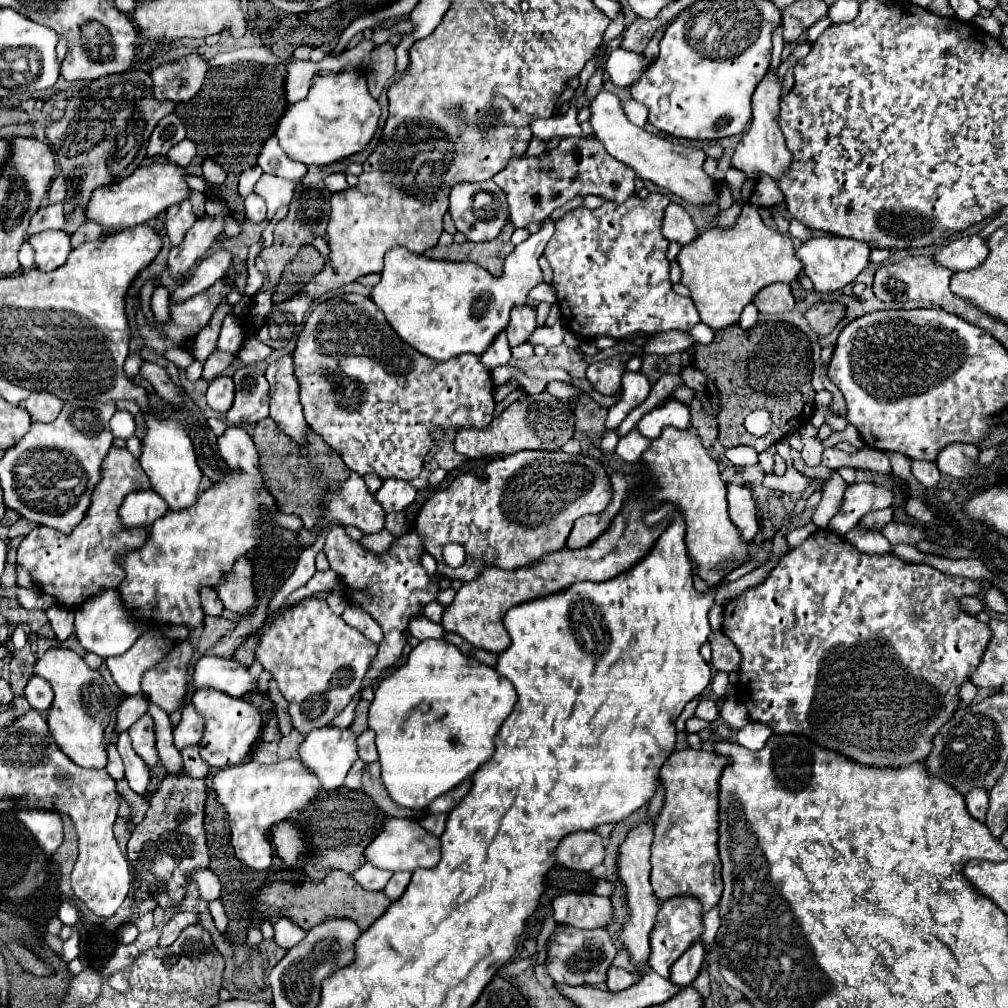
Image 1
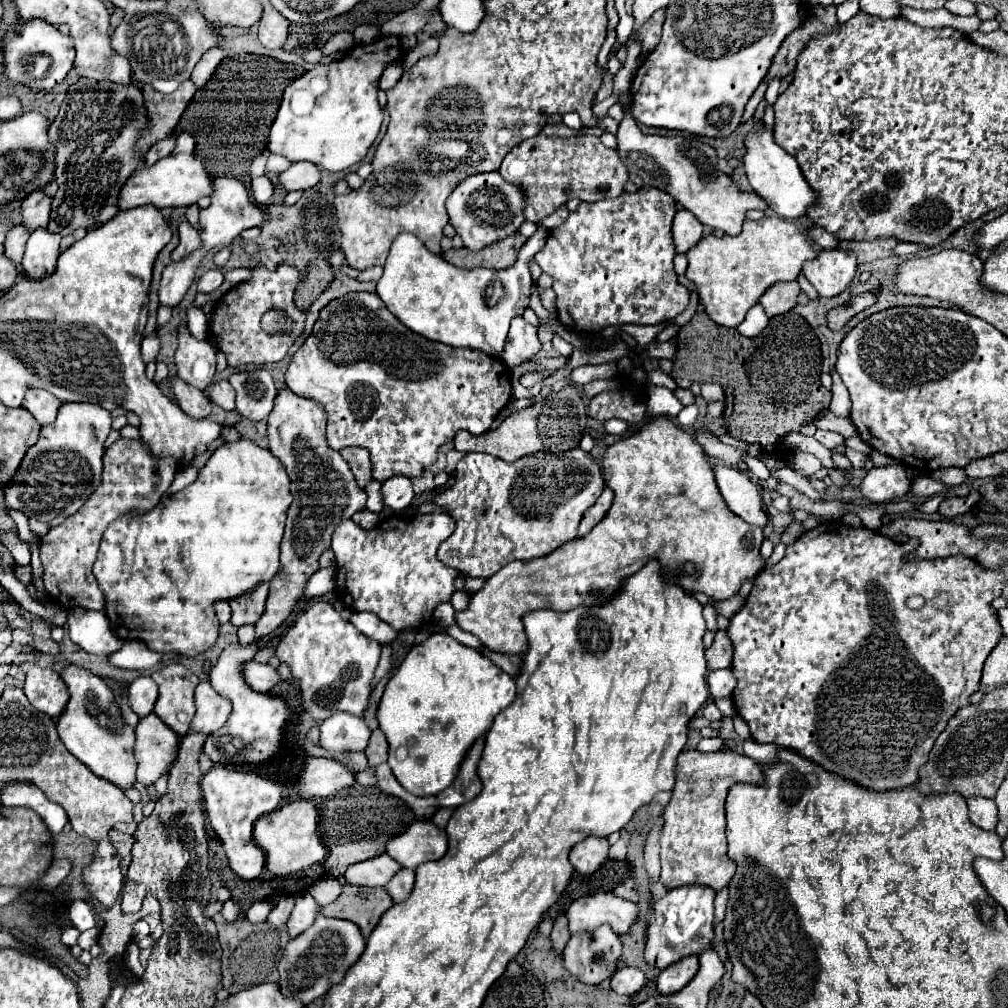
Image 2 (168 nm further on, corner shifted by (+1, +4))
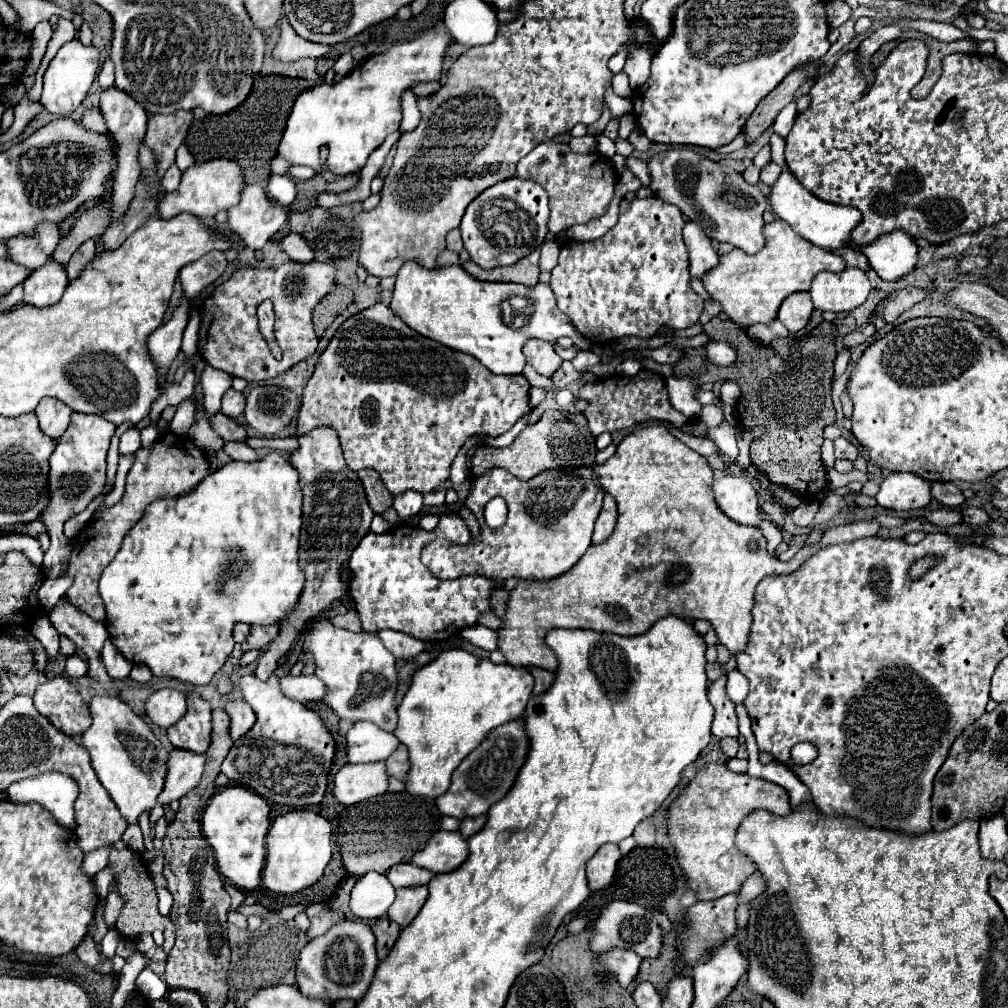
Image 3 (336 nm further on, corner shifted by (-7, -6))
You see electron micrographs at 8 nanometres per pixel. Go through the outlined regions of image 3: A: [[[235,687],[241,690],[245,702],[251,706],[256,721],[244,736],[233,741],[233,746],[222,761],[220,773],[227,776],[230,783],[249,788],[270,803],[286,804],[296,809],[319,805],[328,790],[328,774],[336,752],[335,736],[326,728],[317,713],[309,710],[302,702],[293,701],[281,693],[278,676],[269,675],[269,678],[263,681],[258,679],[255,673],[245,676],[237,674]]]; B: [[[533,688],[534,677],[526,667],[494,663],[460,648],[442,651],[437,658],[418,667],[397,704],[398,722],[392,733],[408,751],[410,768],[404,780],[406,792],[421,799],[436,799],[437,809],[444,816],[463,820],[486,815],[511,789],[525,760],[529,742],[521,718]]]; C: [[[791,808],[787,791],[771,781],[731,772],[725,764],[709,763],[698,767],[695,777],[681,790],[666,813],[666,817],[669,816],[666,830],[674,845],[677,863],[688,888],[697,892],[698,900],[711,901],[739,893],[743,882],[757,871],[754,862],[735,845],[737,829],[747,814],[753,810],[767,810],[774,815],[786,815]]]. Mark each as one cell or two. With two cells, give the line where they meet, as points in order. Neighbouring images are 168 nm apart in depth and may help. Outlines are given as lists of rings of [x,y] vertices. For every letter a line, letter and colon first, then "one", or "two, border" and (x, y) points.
A: one
B: two, border (520, 718), (495, 726), (452, 771), (450, 785), (435, 798)
C: one

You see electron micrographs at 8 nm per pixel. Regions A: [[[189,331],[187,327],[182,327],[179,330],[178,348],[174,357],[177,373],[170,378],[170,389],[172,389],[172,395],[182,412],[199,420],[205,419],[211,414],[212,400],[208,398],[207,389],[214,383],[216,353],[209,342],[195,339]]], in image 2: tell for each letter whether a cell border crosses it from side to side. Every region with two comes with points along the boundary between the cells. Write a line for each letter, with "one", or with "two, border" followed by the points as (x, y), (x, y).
A: two, border (175, 376), (191, 385), (206, 392)

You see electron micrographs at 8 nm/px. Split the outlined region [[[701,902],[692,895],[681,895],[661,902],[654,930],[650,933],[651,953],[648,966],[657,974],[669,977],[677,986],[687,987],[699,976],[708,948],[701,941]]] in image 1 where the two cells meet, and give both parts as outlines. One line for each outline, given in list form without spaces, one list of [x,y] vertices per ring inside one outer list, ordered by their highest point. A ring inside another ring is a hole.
[[[692,895],[675,896],[666,902],[661,902],[654,930],[650,933],[649,968],[660,976],[669,977],[676,960],[684,954],[688,947],[693,945],[693,942],[701,941],[701,919],[701,902],[699,899],[692,898]]]
[[[702,941],[693,942],[672,966],[669,980],[681,987],[693,984],[699,976],[707,952],[708,948]]]

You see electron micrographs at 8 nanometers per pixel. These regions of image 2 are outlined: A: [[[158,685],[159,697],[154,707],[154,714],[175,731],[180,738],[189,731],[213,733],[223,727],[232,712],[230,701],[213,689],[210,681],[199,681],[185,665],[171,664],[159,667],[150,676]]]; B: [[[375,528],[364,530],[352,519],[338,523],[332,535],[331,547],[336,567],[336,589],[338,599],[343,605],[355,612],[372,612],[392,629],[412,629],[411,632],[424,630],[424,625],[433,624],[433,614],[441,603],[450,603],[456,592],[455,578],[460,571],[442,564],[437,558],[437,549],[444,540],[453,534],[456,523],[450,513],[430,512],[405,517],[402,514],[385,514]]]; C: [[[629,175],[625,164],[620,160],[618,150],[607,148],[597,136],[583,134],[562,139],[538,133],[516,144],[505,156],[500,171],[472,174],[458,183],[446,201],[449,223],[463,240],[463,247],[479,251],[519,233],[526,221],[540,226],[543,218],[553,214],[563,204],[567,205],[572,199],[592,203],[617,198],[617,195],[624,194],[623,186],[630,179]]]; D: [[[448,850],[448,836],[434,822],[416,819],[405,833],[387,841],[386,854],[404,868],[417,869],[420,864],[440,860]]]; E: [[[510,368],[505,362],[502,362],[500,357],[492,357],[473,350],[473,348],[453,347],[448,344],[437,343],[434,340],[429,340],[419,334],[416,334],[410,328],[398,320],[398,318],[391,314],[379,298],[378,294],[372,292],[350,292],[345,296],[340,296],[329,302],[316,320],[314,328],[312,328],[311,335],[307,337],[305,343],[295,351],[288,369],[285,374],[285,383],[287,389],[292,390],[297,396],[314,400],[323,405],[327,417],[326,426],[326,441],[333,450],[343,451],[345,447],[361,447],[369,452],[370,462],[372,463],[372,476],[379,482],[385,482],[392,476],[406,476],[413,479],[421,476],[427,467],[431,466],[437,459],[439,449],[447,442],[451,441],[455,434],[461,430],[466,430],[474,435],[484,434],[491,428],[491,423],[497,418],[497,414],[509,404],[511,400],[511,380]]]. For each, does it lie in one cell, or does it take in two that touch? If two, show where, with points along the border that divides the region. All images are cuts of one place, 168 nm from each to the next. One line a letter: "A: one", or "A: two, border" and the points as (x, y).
A: two, border (200, 682), (195, 687), (193, 693), (195, 712), (189, 725), (190, 730)
B: one
C: two, border (500, 171), (506, 180), (517, 184), (523, 191), (523, 213), (526, 220)
D: one
E: one

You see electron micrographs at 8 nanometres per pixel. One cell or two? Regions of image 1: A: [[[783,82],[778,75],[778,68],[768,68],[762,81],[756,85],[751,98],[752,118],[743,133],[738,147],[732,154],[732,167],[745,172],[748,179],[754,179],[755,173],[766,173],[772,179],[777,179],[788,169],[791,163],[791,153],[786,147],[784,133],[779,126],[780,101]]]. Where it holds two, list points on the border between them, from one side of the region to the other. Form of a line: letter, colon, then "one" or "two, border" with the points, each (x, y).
A: one

